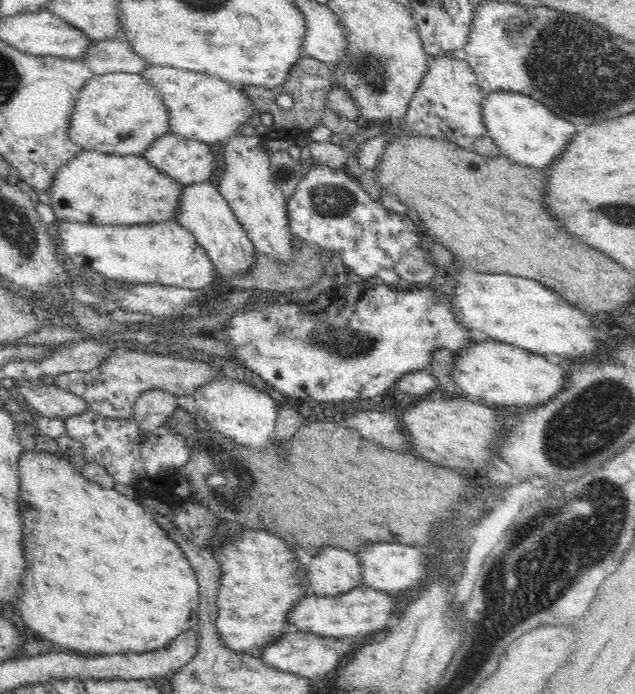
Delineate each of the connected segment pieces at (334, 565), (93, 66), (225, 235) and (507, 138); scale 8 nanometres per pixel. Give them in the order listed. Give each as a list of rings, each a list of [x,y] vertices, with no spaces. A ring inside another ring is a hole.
[[[332,546],[322,549],[304,565],[311,593],[339,595],[362,585],[361,564],[355,553]]]
[[[121,38],[92,41],[81,60],[96,75],[110,72],[140,73],[150,64],[132,51],[130,43]]]
[[[209,182],[186,185],[182,189],[174,219],[180,226],[193,233],[197,243],[210,257],[223,282],[229,281],[236,275],[243,276],[256,262],[257,249],[254,243],[247,237],[246,231],[237,221],[230,205],[224,200],[217,187]]]
[[[489,92],[481,105],[487,135],[500,147],[501,155],[535,169],[546,169],[576,134],[576,128],[568,120],[560,118],[540,101],[522,93]]]

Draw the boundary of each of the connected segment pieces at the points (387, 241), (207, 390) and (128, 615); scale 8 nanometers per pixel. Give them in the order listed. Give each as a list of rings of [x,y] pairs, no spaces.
[[[328,163],[318,164],[312,166],[298,182],[295,191],[287,197],[287,217],[292,234],[328,255],[339,252],[345,270],[354,272],[364,280],[376,280],[378,271],[387,268],[394,270],[399,278],[409,280],[414,286],[431,285],[436,274],[436,264],[420,247],[420,233],[417,233],[420,228],[416,228],[416,224],[408,216],[401,217],[388,211],[381,200],[371,199],[360,187],[358,180],[350,178],[345,172],[342,166],[336,169],[331,168]]]
[[[227,375],[200,386],[193,396],[196,399],[198,416],[206,420],[212,431],[220,432],[226,438],[235,440],[237,444],[248,446],[258,452],[268,448],[266,444],[274,437],[280,406],[280,399],[277,396],[270,396]]]
[[[26,450],[19,460],[19,496],[18,508],[22,518],[22,536],[24,536],[24,558],[26,558],[26,572],[22,580],[22,594],[15,604],[16,612],[28,628],[36,630],[48,642],[60,646],[62,650],[70,652],[85,652],[92,656],[122,655],[130,652],[152,652],[156,648],[164,648],[170,640],[182,634],[188,628],[194,628],[198,622],[198,586],[196,575],[189,560],[183,555],[180,547],[170,538],[143,508],[139,497],[128,499],[116,489],[106,489],[99,484],[89,481],[82,472],[71,464],[69,458],[58,454],[50,454],[44,450]]]

